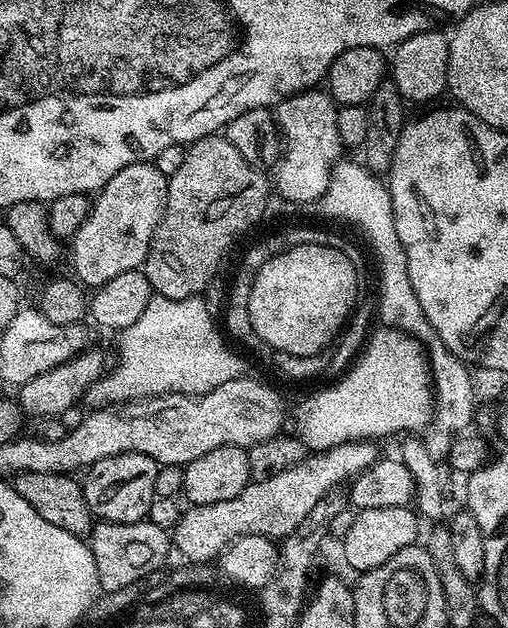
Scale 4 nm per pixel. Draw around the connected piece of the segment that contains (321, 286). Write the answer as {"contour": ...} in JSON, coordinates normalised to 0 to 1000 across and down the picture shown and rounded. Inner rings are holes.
{"contour":[[[585,392],[522,417],[500,441],[488,478],[492,514],[506,543],[526,545],[533,551],[531,557],[539,561],[571,562],[591,568],[634,564],[640,551],[652,543],[650,551],[667,537],[701,487],[697,473],[705,468],[705,436],[697,432],[699,412],[689,412],[685,406],[681,398],[661,395]]]}

